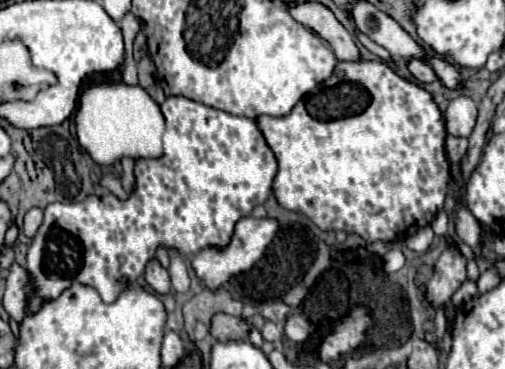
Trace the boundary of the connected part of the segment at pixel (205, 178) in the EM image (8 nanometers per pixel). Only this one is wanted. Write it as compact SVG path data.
M170 96L160 108L166 116L164 156L158 160L136 162L136 192L128 200L122 202L116 196L106 194L102 198L88 196L76 204L52 202L44 208L44 222L38 230L38 238L34 236L26 254L26 268L34 280L34 294L42 300L58 298L70 282L76 280L98 290L104 302L114 302L124 288L120 280L126 276L130 282L136 282L146 264L154 258L158 246L176 248L184 256L192 256L206 246L222 248L230 242L234 224L240 216L248 216L254 206L264 204L272 194L276 158L254 120L232 116L184 96Z

